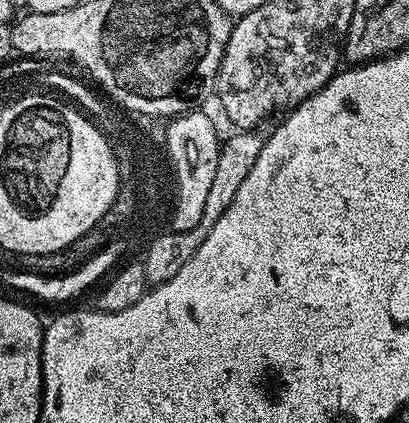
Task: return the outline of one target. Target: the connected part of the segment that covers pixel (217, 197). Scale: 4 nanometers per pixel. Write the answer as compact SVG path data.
M237 130L232 134L234 136L224 137L219 154L219 166L215 166L215 178L211 182L211 191L207 194L207 203L203 206L203 218L199 218L199 223L191 226L191 230L186 232L169 230L166 231L166 236L154 235L144 249L143 263L150 285L156 286L175 278L175 274L179 274L179 270L187 266L191 254L195 254L195 250L203 246L203 238L211 234L215 222L219 222L227 206L235 202L235 193L239 191L239 186L243 186L247 174L251 174L251 166L255 166L255 158L259 158L265 145L266 133L261 133L261 130Z

